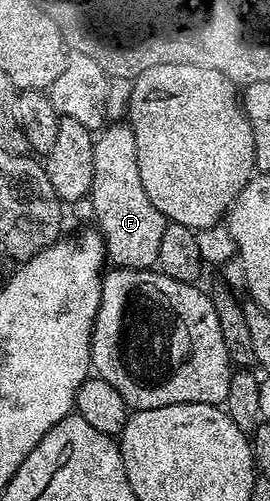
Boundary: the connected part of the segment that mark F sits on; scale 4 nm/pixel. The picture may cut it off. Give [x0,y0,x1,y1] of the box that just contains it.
[93,124,167,269]

